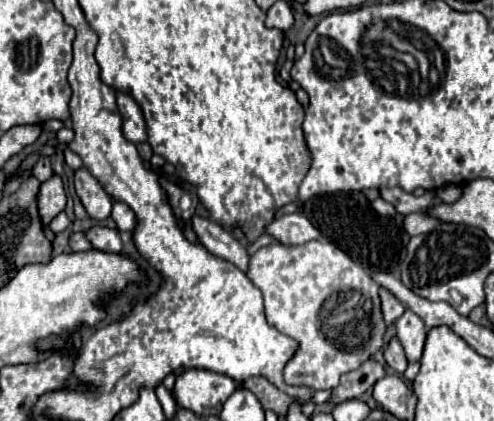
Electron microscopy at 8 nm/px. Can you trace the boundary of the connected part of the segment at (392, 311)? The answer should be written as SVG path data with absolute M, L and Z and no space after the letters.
M383 287L379 289L379 295L381 295L381 307L383 307L385 323L391 325L393 321L397 321L397 319L403 315L405 307L403 307L403 303L401 303L391 291L387 291L387 289L383 289Z

